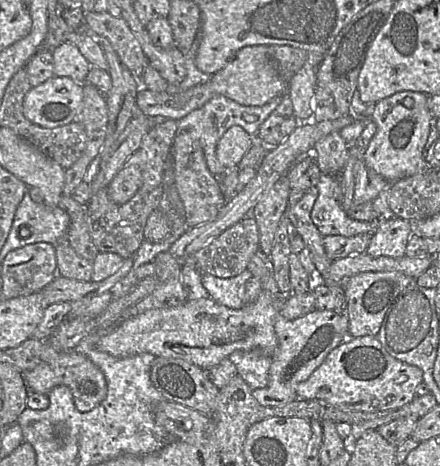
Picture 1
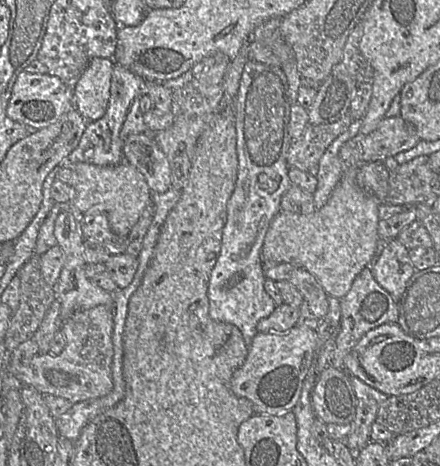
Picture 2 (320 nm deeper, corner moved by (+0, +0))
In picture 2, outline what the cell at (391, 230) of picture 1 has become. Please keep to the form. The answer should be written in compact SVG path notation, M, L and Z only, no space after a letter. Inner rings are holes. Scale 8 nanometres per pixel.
M396 238L389 240L373 267L375 280L397 302L415 272L409 250Z

